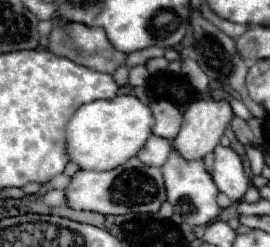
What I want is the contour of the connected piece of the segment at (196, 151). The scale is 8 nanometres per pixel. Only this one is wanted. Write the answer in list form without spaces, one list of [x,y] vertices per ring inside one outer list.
[[[195,100],[183,112],[183,126],[171,140],[173,150],[183,160],[201,160],[219,144],[233,110],[221,100]]]

